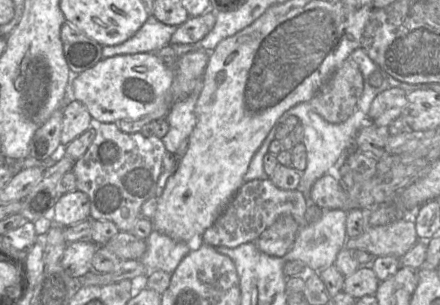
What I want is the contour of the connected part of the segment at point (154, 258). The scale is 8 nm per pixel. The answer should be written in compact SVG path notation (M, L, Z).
M153 230L145 239L147 250L140 261L147 268L148 272L162 270L172 274L180 262L192 250L195 242L180 242Z

